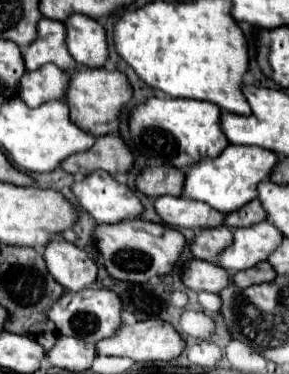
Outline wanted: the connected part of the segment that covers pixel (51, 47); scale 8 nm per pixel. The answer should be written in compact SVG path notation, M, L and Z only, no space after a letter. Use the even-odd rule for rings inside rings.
M41 19L39 35L23 51L23 59L29 71L39 69L45 63L55 63L59 69L71 73L75 69L75 59L71 59L71 53L67 51L63 23L53 21L53 19Z

